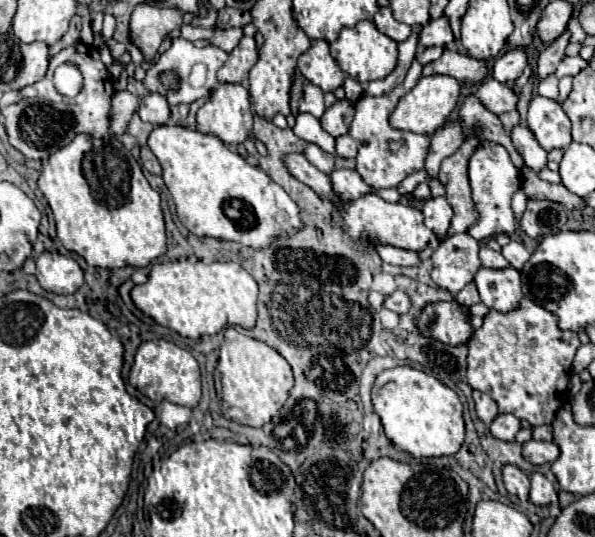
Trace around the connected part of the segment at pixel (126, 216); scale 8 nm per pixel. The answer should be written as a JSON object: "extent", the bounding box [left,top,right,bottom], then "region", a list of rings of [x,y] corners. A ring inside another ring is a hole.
{"extent":[38,136,166,268],"region":[[[76,136],[68,146],[50,156],[38,178],[38,188],[46,196],[62,246],[80,254],[88,266],[96,268],[144,268],[166,252],[166,230],[160,208],[160,194],[148,184],[140,164],[132,158],[122,142],[100,142],[90,136]]]}

